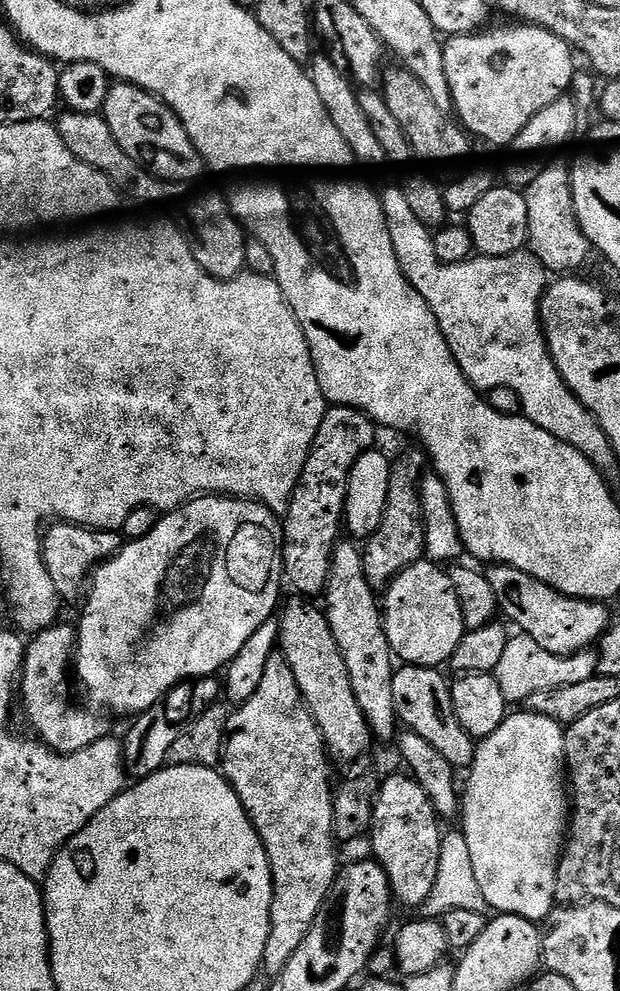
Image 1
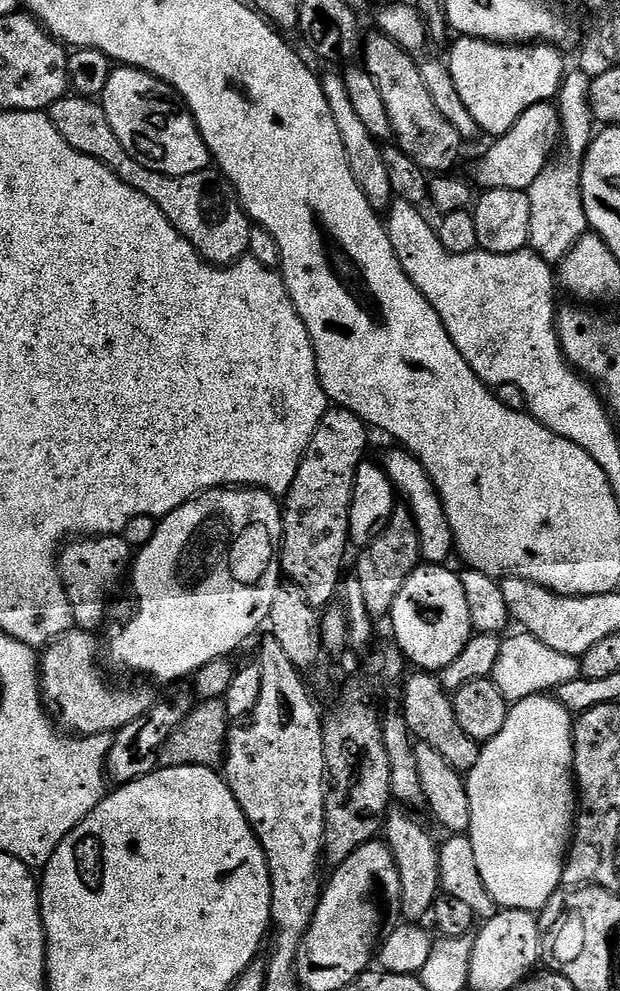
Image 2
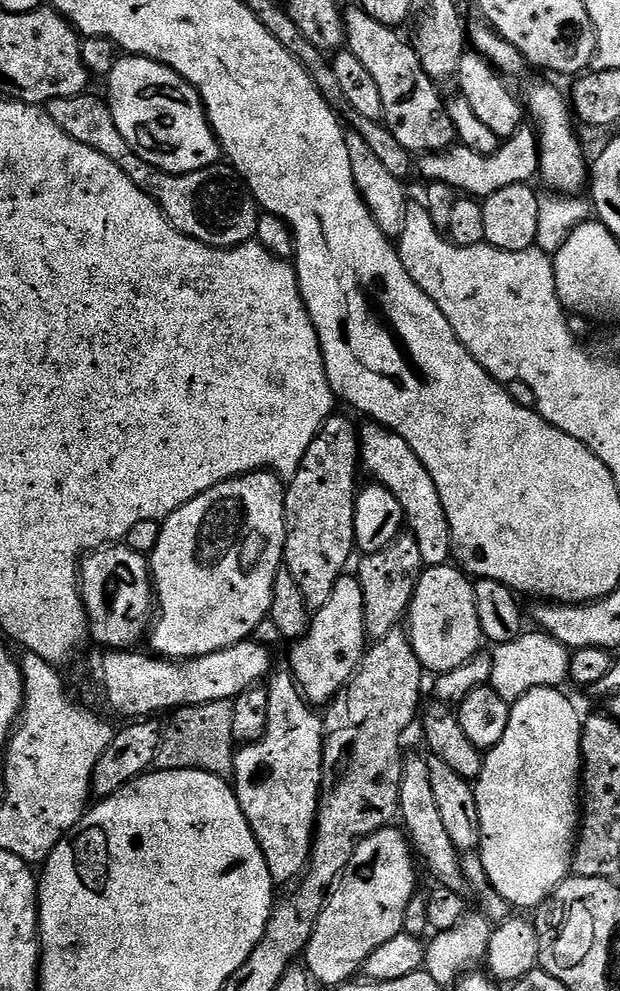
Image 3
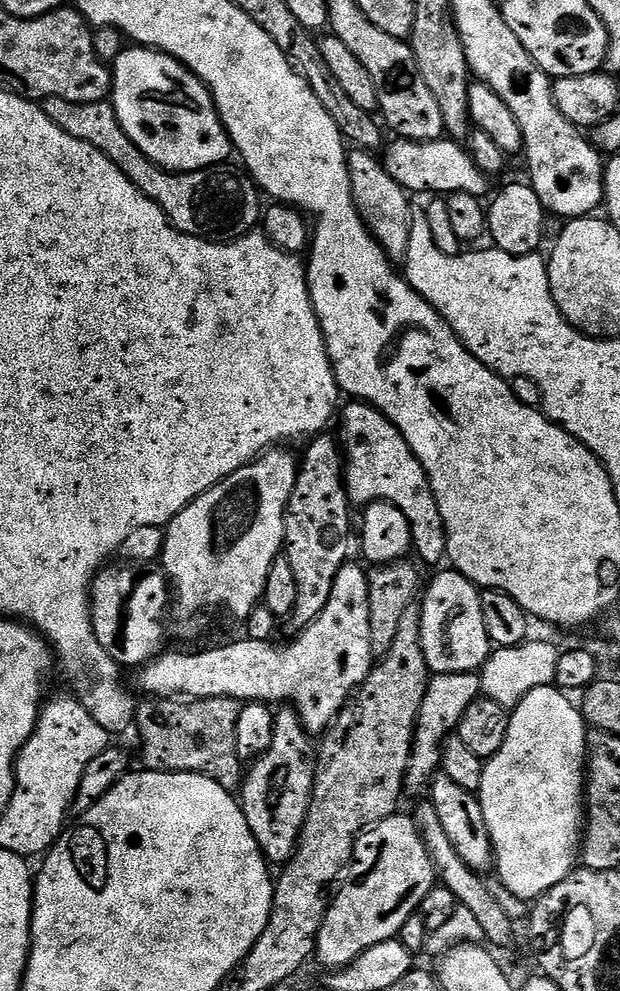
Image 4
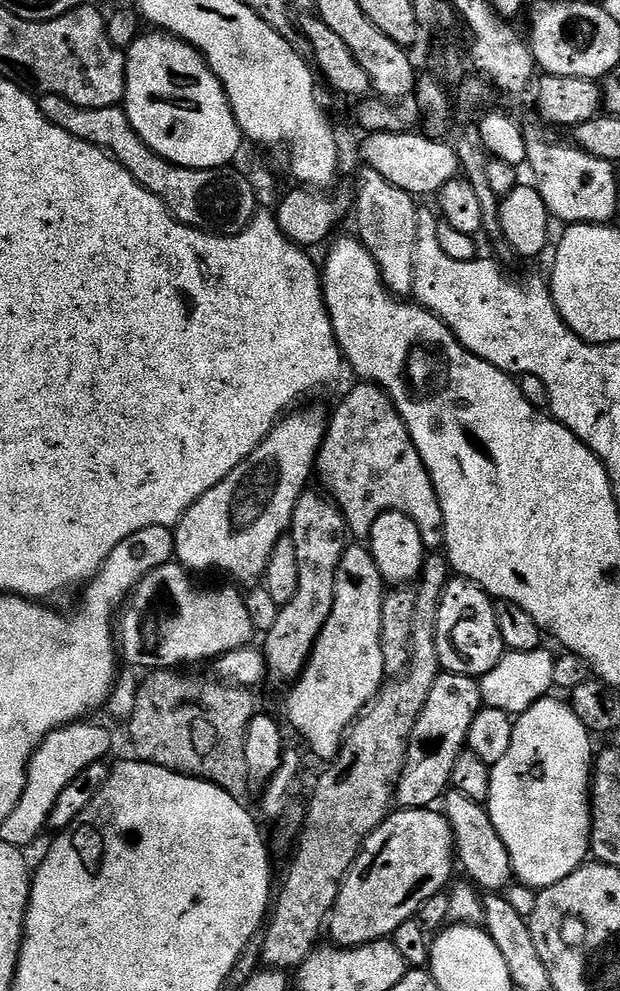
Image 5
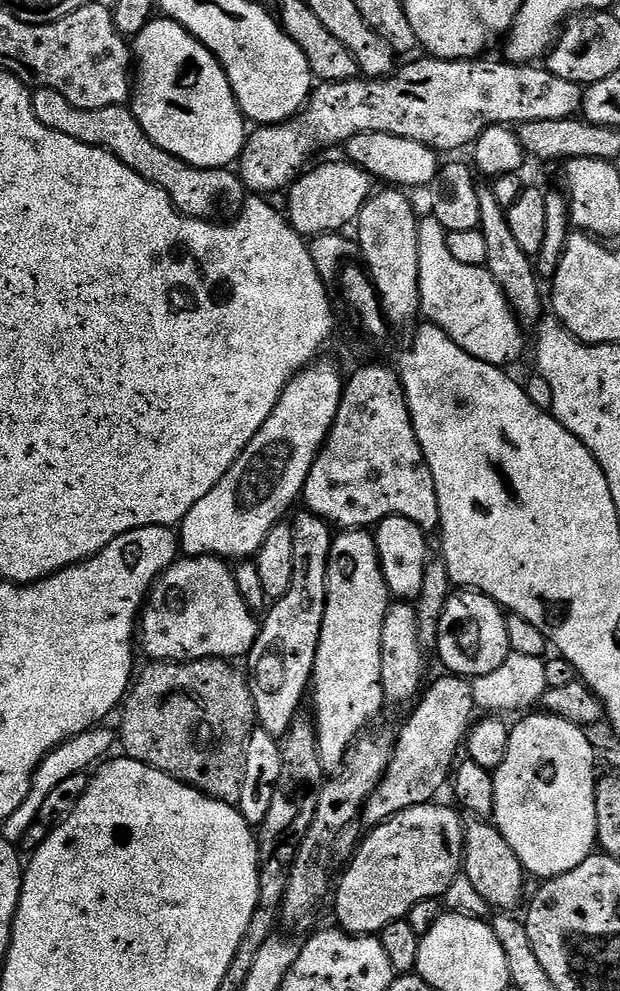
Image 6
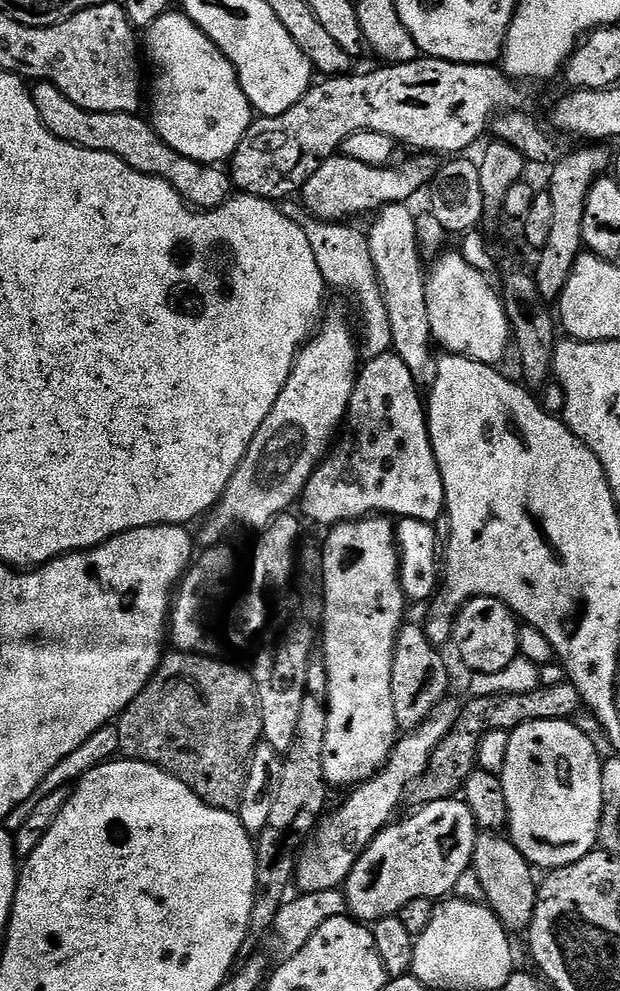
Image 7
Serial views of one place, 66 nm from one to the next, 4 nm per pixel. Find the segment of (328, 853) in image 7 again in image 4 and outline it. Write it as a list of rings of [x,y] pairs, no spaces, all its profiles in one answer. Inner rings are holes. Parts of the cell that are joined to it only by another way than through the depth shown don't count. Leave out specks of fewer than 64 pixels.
[[[442,672],[429,679],[426,698],[422,698],[422,710],[416,719],[412,756],[408,759],[406,788],[409,793],[420,792],[423,788],[425,791],[436,779],[442,768],[446,741],[459,729],[469,706],[481,696],[480,678],[474,672]]]

